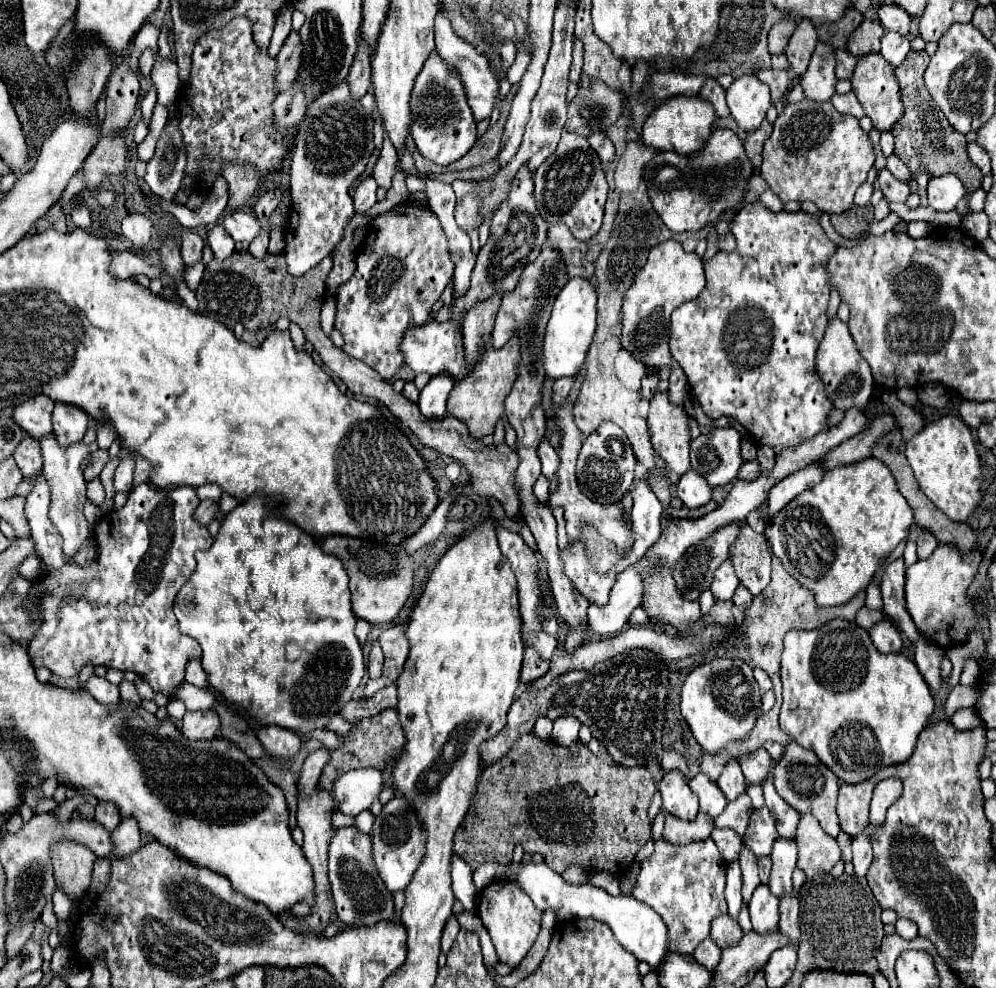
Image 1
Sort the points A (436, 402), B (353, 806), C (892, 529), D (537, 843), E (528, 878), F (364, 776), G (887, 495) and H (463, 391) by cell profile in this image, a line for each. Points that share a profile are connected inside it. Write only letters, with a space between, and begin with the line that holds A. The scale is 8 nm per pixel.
A
B F
C G
D
E
H

